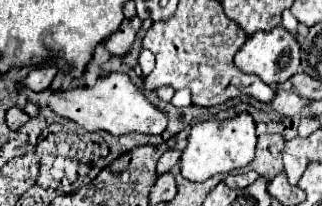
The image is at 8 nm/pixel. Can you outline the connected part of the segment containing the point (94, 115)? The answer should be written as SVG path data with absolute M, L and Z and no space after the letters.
M108 73L104 77L98 77L94 87L74 87L68 91L52 89L48 87L46 91L30 91L24 85L18 85L18 91L26 97L26 101L38 105L38 107L50 107L54 113L60 117L66 117L86 131L110 131L112 135L124 135L130 131L140 131L140 133L162 133L168 125L168 119L162 111L158 111L144 95L142 91L130 81L126 73Z

